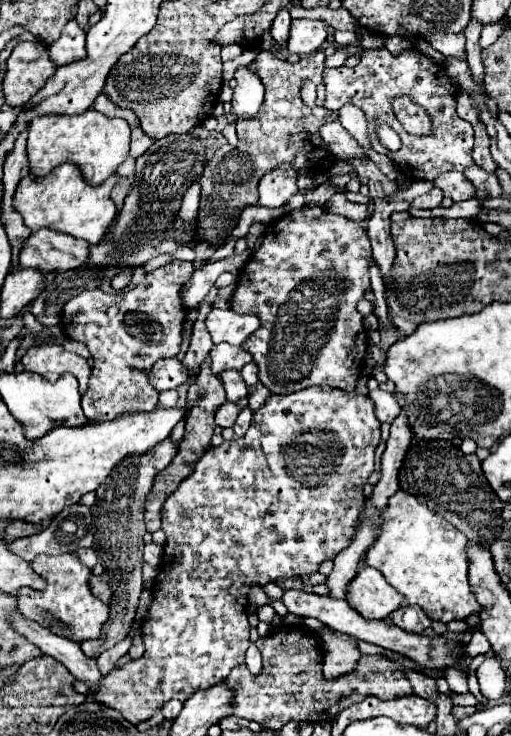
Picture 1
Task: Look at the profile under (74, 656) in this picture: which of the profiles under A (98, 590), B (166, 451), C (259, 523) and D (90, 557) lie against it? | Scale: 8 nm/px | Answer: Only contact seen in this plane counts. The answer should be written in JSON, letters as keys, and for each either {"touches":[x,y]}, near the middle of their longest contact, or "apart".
{"A":"apart","B":{"touches":[84,653]},"C":{"touches":[97,686]},"D":"apart"}

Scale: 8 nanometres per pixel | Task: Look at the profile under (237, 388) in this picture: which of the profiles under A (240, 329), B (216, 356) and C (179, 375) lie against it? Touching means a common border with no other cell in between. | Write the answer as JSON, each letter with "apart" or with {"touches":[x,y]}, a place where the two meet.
{"A":"apart","B":{"touches":[228,369]},"C":"apart"}

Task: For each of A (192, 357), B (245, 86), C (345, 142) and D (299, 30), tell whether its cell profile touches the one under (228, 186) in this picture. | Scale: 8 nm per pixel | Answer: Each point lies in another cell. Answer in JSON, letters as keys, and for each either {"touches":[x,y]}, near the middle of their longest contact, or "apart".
{"A":"apart","B":{"touches":[261,102]},"C":{"touches":[323,139]},"D":{"touches":[310,53]}}

